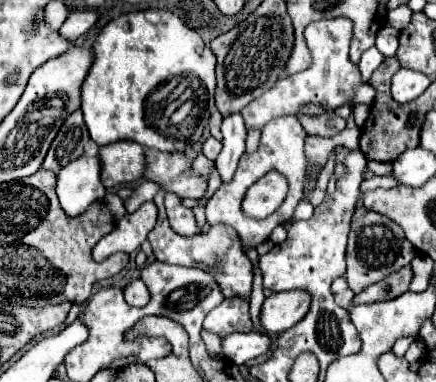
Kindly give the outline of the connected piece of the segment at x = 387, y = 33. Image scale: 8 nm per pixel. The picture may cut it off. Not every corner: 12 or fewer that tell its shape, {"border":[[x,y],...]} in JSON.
{"border":[[385,24],[377,34],[383,56],[395,56],[399,32]]}

